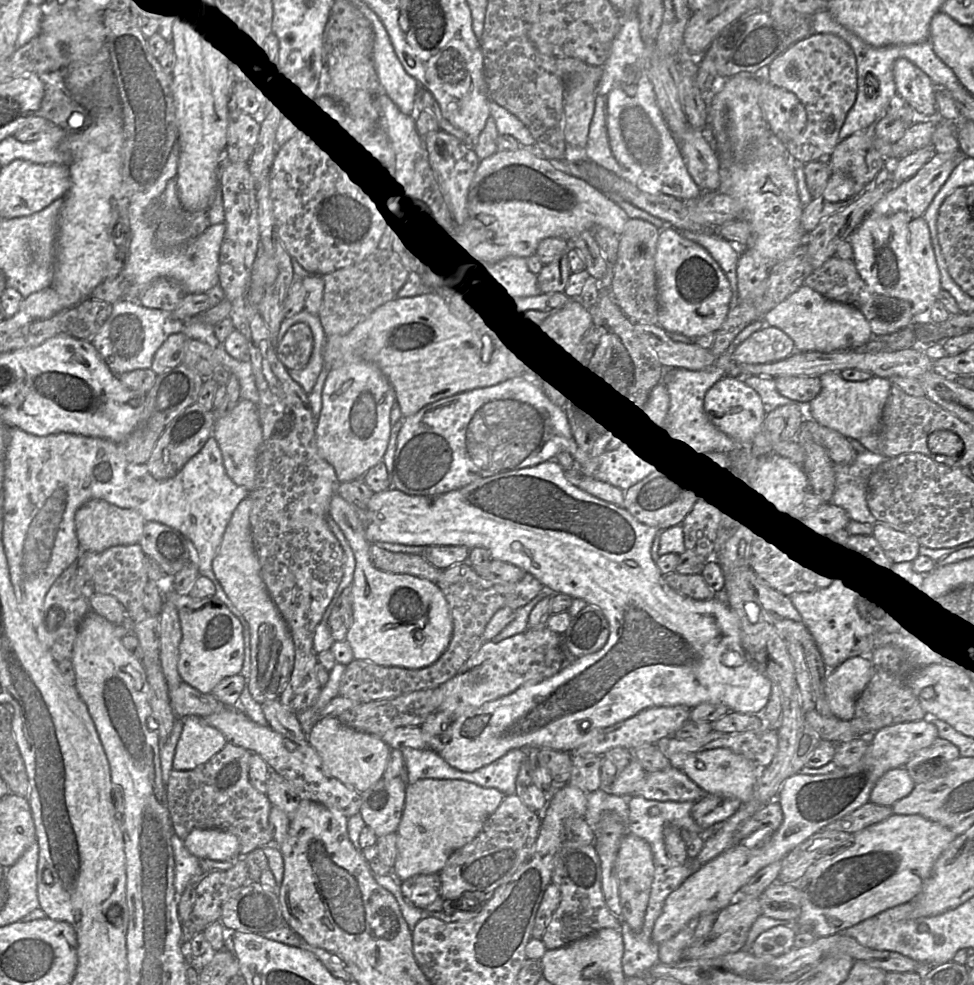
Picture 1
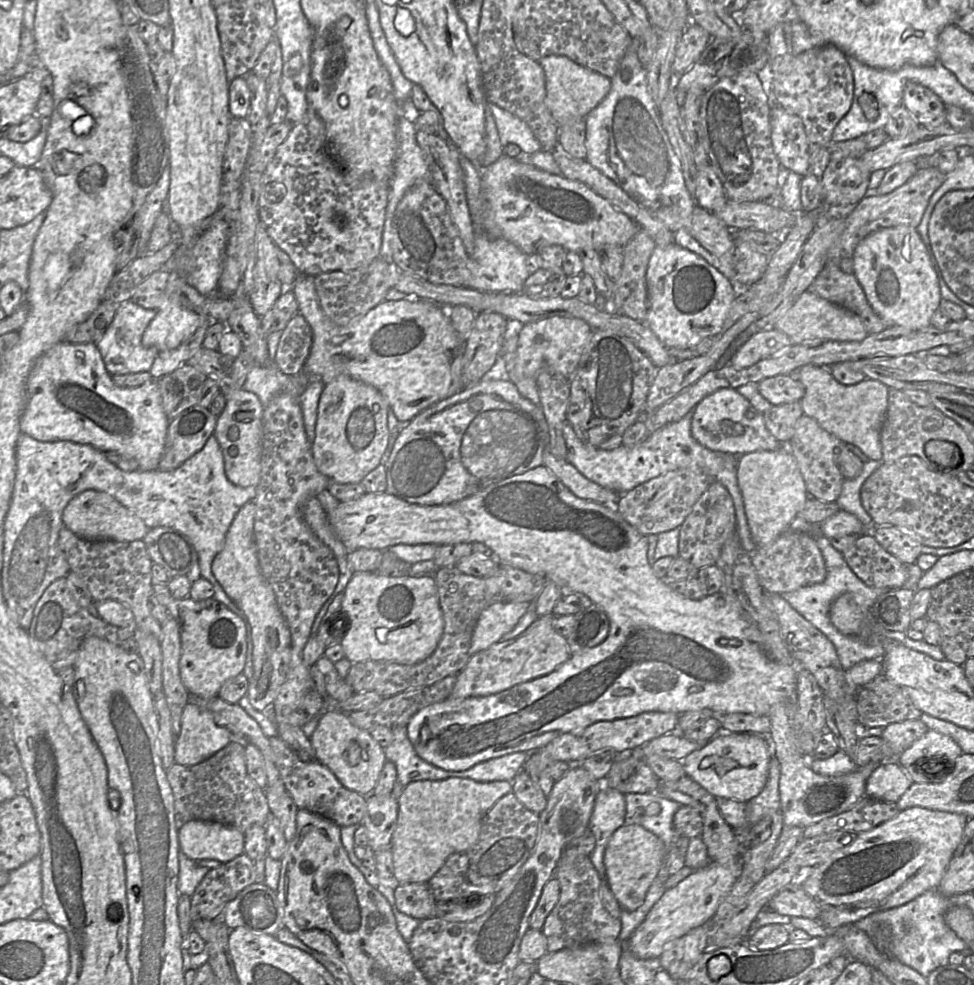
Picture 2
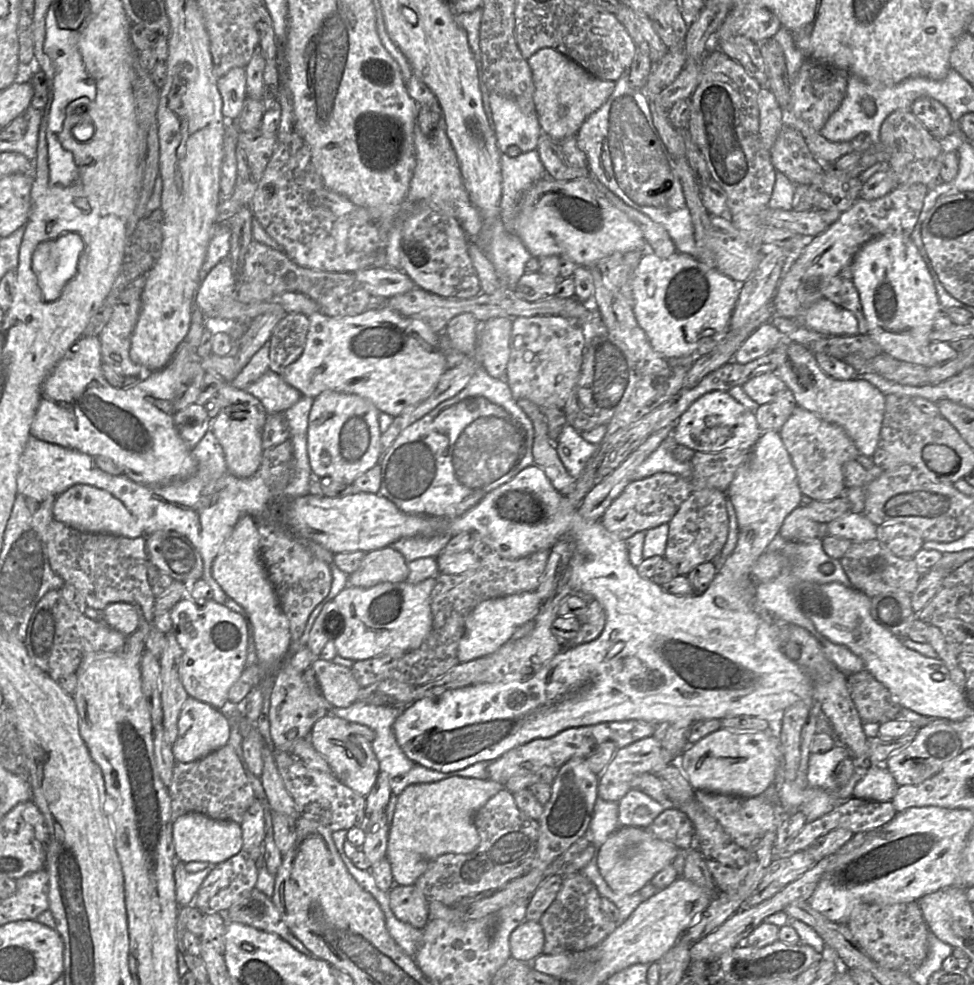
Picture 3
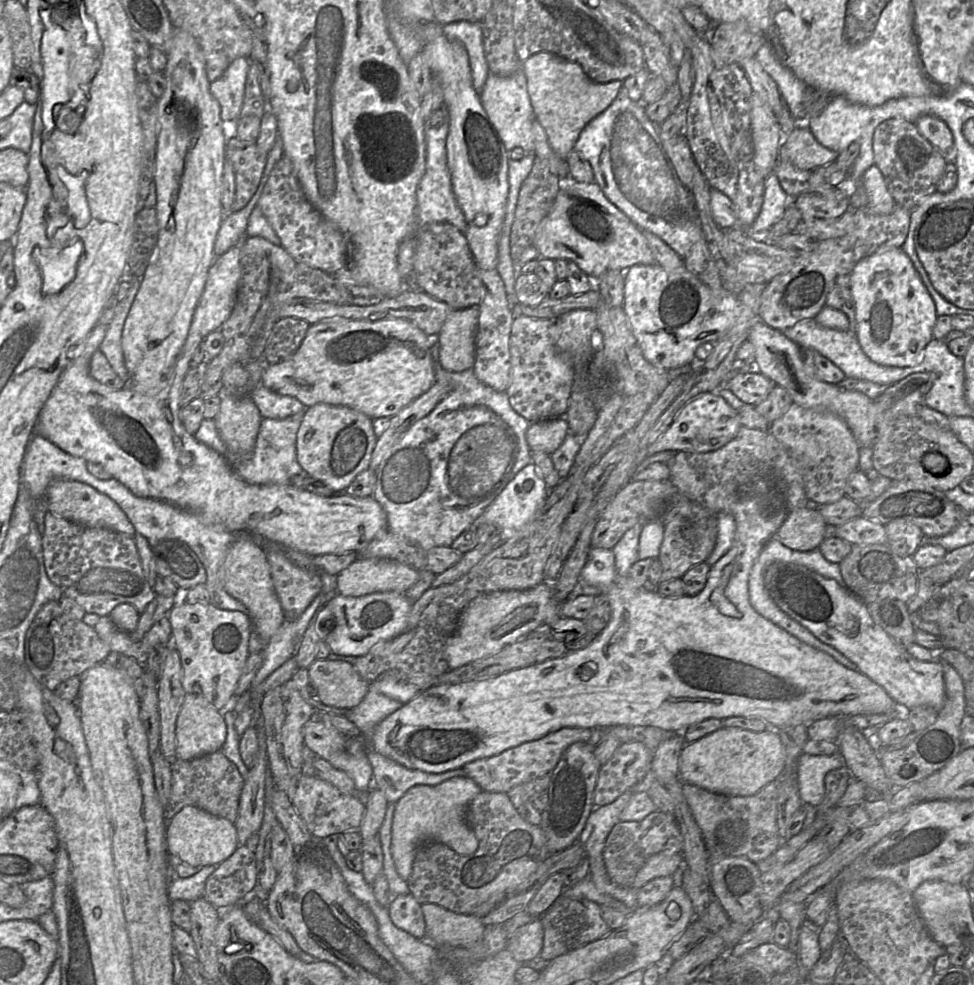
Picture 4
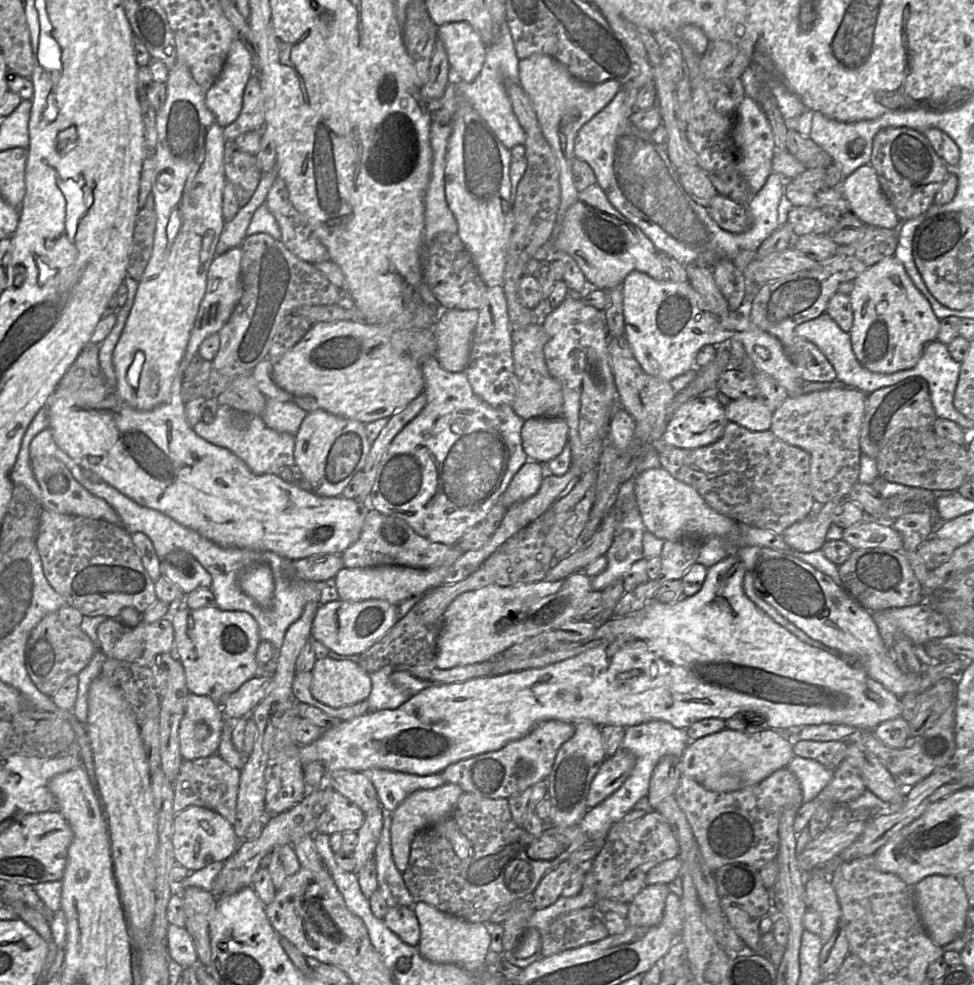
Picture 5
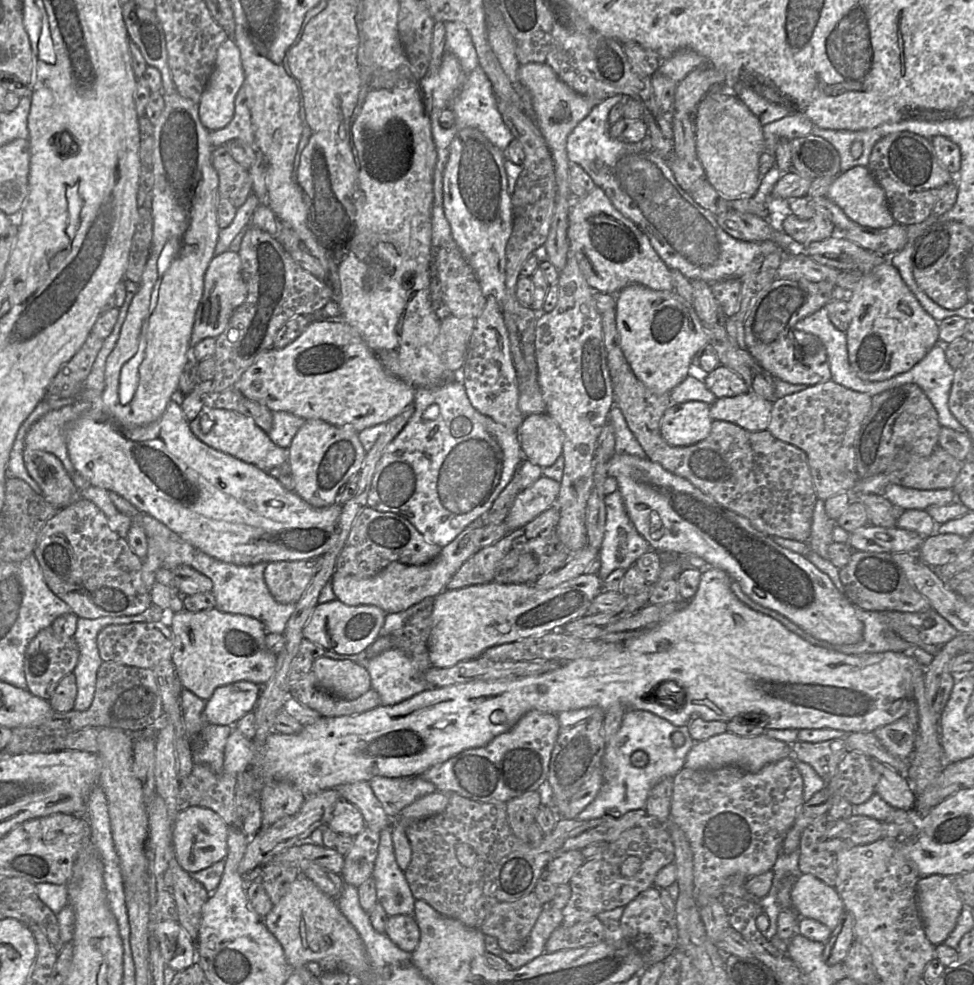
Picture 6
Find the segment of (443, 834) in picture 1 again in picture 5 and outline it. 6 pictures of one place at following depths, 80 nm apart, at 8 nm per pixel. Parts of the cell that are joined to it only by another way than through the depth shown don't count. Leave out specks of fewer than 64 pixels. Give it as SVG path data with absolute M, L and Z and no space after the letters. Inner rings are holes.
M453 783L443 785L431 790L418 790L409 795L393 812L391 824L392 856L397 869L404 872L409 863L411 843L415 835L430 826L439 824L442 831L451 842L454 850L460 857L467 856L472 852L470 841L461 833L452 813L463 790Z

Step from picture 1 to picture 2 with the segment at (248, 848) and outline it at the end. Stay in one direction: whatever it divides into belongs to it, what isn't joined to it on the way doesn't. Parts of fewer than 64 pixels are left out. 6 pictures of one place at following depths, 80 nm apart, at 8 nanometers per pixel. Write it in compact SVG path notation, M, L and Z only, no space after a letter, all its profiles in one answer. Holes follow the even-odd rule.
M232 740L227 746L205 761L185 766L174 763L166 772L174 796L177 829L191 820L213 821L232 826L244 835L252 825L265 826L270 816L265 789L261 789L248 775L245 743Z

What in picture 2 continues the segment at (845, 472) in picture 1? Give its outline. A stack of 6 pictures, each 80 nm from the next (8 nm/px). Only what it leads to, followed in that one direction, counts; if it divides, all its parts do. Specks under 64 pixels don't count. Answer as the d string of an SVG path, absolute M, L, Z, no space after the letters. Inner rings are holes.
M868 460L863 463L861 473L852 479L844 479L842 490L835 501L841 510L845 510L856 516L865 525L867 533L873 529L873 520L865 511L861 502L861 488L866 479L882 464L881 460Z

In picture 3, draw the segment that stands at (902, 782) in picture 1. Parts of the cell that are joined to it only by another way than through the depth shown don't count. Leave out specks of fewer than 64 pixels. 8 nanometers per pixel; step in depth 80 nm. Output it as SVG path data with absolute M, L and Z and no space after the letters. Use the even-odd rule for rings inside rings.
M884 765L872 766L861 775L853 790L853 797L877 802L891 801L898 785Z

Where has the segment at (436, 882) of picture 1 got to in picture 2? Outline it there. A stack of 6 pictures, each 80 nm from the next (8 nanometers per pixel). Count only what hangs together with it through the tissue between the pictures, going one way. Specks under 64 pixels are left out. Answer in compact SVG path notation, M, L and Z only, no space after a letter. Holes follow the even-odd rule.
M428 883L400 884L394 896L397 909L408 916L424 920L434 912L436 900Z

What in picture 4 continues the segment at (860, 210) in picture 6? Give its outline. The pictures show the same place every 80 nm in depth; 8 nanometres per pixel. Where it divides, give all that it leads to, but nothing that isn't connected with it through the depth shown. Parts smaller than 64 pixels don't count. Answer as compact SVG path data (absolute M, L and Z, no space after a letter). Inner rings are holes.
M875 164L862 175L861 183L867 193L867 211L873 214L887 215L895 209L895 201L888 191L881 170Z

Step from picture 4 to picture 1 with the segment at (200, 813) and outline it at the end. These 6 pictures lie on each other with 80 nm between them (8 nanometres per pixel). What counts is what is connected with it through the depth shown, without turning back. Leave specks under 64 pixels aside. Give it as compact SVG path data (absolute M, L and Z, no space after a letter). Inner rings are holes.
M193 829L183 842L186 849L199 859L224 861L240 856L237 837L219 829Z

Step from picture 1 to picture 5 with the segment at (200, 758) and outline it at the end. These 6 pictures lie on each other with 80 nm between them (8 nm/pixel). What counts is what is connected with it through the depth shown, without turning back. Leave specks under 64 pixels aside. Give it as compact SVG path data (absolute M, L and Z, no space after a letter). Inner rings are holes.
M189 693L178 736L183 761L217 753L224 727L219 704L210 697Z

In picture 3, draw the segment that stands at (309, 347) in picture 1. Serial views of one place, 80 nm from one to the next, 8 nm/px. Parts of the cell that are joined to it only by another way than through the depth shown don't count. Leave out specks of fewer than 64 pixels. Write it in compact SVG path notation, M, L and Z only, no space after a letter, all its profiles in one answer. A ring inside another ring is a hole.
M288 314L277 324L268 342L270 371L283 375L285 369L303 353L309 329L308 317L302 314Z

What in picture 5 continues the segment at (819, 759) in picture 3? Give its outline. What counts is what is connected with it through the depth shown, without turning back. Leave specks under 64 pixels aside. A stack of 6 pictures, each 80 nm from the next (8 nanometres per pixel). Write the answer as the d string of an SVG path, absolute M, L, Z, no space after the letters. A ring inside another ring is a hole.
M794 755L787 766L798 779L803 804L813 800L832 780L835 771L816 760Z

